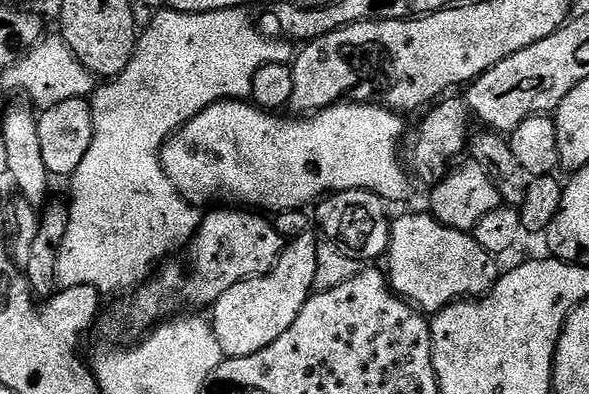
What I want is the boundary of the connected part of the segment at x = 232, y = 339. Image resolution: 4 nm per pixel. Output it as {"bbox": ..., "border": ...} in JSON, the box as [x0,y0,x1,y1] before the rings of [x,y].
{"bbox":[213,232,320,358],"border":[[[311,232],[290,239],[269,273],[233,284],[229,292],[215,301],[213,329],[227,358],[253,356],[253,352],[269,348],[269,344],[273,344],[273,340],[277,340],[277,336],[281,336],[281,332],[286,332],[289,324],[297,320],[301,308],[305,308],[315,290],[319,244],[320,239]]]}

